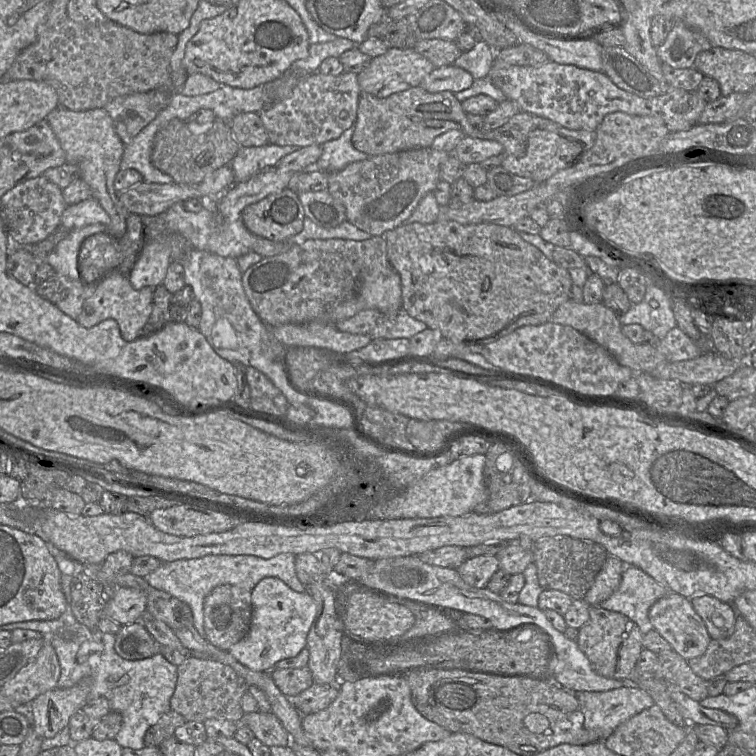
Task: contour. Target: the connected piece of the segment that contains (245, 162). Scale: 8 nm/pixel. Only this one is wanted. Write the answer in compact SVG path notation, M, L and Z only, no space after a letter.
M270 143L262 146L240 147L239 151L230 163L234 174L235 183L243 182L267 168L276 166L284 156L294 152L298 148L302 147L278 146Z

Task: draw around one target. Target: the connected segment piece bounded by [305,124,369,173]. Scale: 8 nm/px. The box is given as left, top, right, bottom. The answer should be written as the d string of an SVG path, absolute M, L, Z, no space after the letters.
M355 124L345 130L337 139L323 143L319 160L307 167L305 171L317 169L332 173L344 169L353 162L367 159L369 155L357 150L352 144L354 128Z

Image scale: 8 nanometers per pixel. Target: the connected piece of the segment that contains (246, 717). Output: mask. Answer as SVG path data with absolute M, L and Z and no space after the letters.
M270 711L244 713L242 723L246 724L254 736L268 747L289 746L291 744L290 735L279 719Z

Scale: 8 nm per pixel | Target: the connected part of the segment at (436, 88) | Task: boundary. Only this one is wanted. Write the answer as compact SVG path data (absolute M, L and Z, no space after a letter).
M448 65L435 68L424 77L419 86L430 93L457 93L470 88L474 80L468 71L455 65Z

